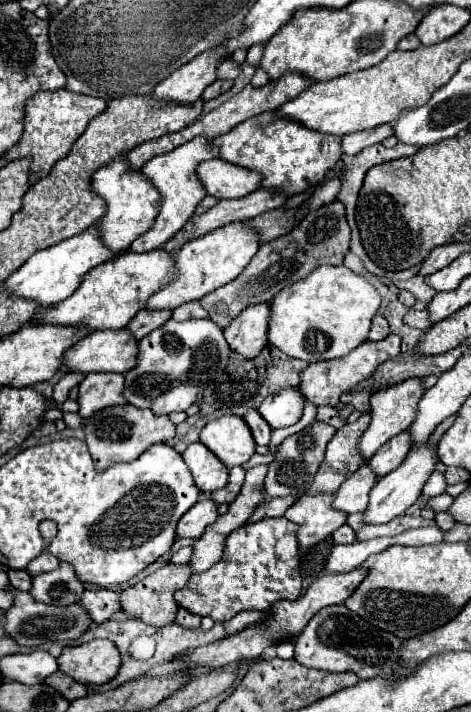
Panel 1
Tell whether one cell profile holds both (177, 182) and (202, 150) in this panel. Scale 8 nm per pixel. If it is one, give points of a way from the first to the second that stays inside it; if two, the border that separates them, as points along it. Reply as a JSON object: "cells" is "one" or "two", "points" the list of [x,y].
{"cells":"one","points":[[182,163]]}

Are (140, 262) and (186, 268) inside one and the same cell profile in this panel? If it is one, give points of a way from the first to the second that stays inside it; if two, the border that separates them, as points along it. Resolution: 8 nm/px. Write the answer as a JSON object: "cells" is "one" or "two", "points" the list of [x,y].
{"cells":"two","points":[[146,303],[149,302],[149,299],[155,293],[158,293],[158,290],[162,289],[162,286],[174,281],[177,270],[174,266],[173,255]]}

